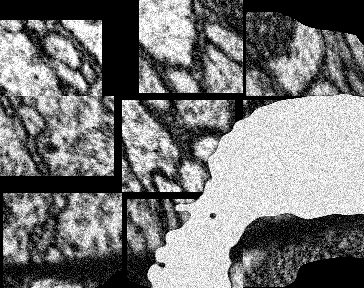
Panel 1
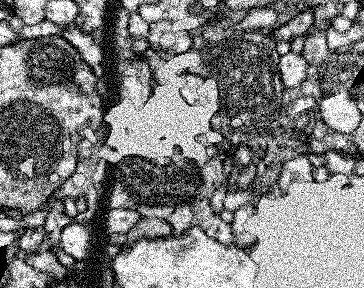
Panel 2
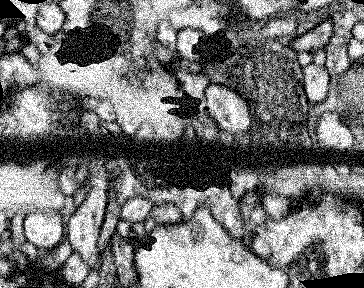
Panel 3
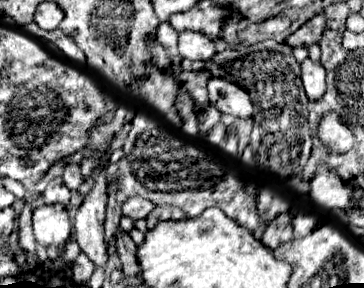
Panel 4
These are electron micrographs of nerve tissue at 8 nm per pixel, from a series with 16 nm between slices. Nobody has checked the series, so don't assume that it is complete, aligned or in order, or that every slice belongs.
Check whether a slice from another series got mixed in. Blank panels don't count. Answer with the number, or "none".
1

